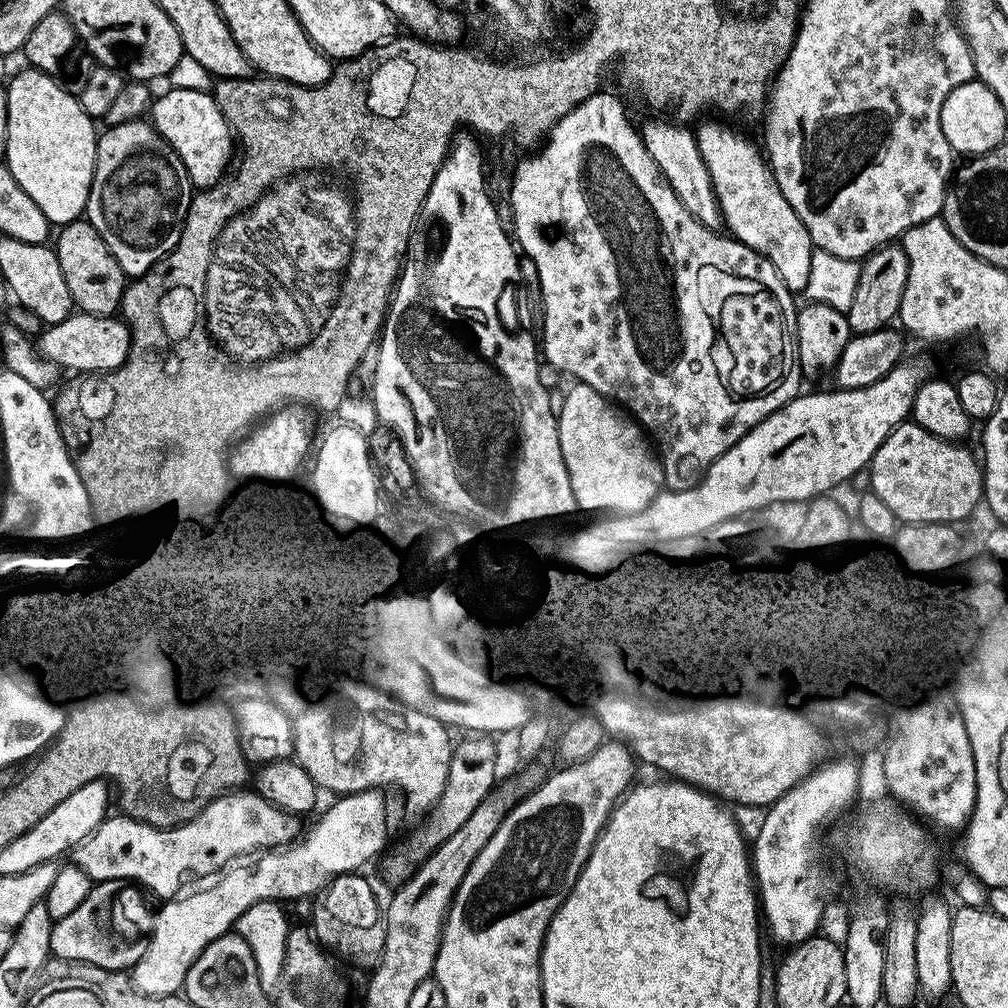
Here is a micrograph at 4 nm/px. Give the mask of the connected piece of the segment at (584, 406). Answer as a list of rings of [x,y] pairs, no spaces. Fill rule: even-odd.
[[[579,382],[571,386],[565,391],[562,414],[556,425],[577,509],[581,513],[639,516],[664,488],[664,465],[659,455],[644,429],[625,409],[590,386]]]

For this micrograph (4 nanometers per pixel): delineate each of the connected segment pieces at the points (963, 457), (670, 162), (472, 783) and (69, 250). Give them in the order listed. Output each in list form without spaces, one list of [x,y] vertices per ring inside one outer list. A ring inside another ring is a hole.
[[[905,422],[898,425],[895,430],[890,433],[882,442],[882,446],[878,446],[878,450],[872,456],[870,465],[870,473],[872,472],[872,484],[870,484],[871,491],[878,494],[878,498],[882,498],[882,502],[886,502],[886,506],[890,506],[890,510],[894,510],[894,514],[906,524],[925,524],[926,522],[938,522],[939,524],[955,524],[959,525],[960,520],[964,520],[976,507],[981,507],[982,497],[984,494],[984,474],[982,471],[981,461],[968,448],[963,448],[965,445],[960,442],[953,442],[950,440],[943,440],[934,434],[930,434],[930,430],[926,430],[920,424],[915,422]]]
[[[664,118],[652,119],[656,120],[650,121],[645,128],[642,128],[643,135],[646,137],[644,145],[646,150],[650,150],[650,158],[658,162],[658,170],[662,170],[678,202],[682,202],[682,206],[690,210],[692,217],[702,222],[702,226],[713,230],[719,229],[722,224],[720,207],[714,194],[710,170],[706,170],[706,162],[702,162],[702,154],[698,150],[695,131],[691,127],[681,126],[676,122],[667,124]]]
[[[468,734],[464,741],[457,743],[452,750],[450,770],[446,774],[446,786],[438,798],[438,802],[423,817],[424,820],[404,840],[404,845],[397,852],[389,851],[383,857],[384,876],[392,883],[392,886],[399,886],[408,877],[416,873],[416,869],[423,864],[425,858],[454,834],[474,814],[478,808],[478,802],[486,798],[486,794],[492,791],[498,783],[496,776],[496,744],[491,735]],[[388,856],[388,857],[387,857]]]
[[[87,218],[71,220],[59,229],[54,243],[58,266],[62,266],[62,278],[70,286],[73,305],[89,316],[110,316],[119,309],[120,299],[126,287],[122,266],[110,254],[110,246],[102,242],[102,234],[94,230]]]

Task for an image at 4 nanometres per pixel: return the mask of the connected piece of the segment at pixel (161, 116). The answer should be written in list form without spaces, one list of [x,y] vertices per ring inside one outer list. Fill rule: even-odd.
[[[169,87],[167,91],[161,96],[159,93],[153,99],[150,105],[150,123],[160,133],[160,137],[178,154],[178,158],[186,166],[188,179],[193,185],[200,190],[210,188],[224,179],[226,169],[233,163],[232,129],[224,120],[222,110],[216,105],[215,99],[208,92],[174,87]]]

